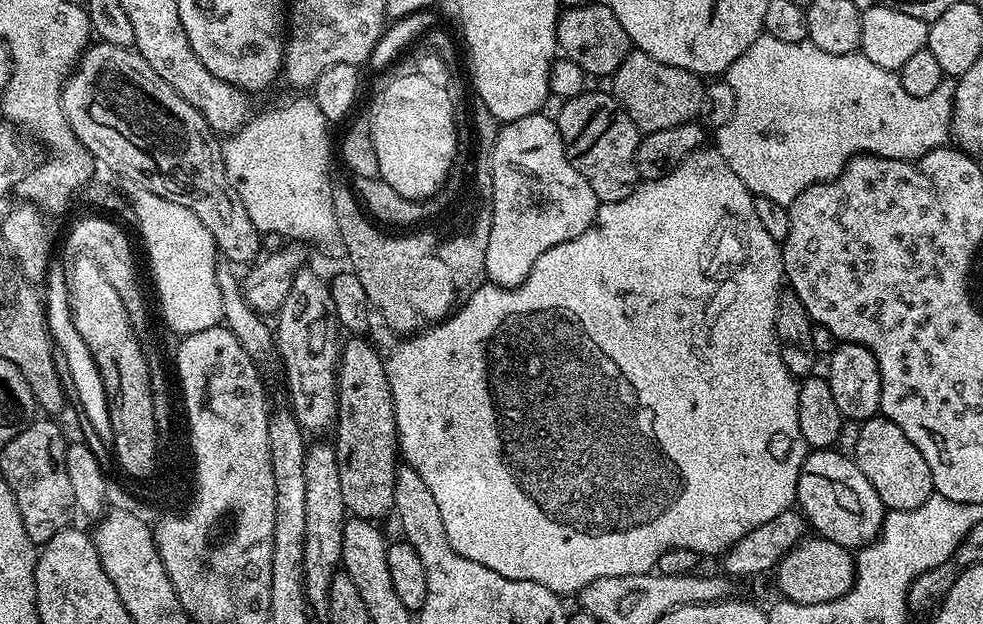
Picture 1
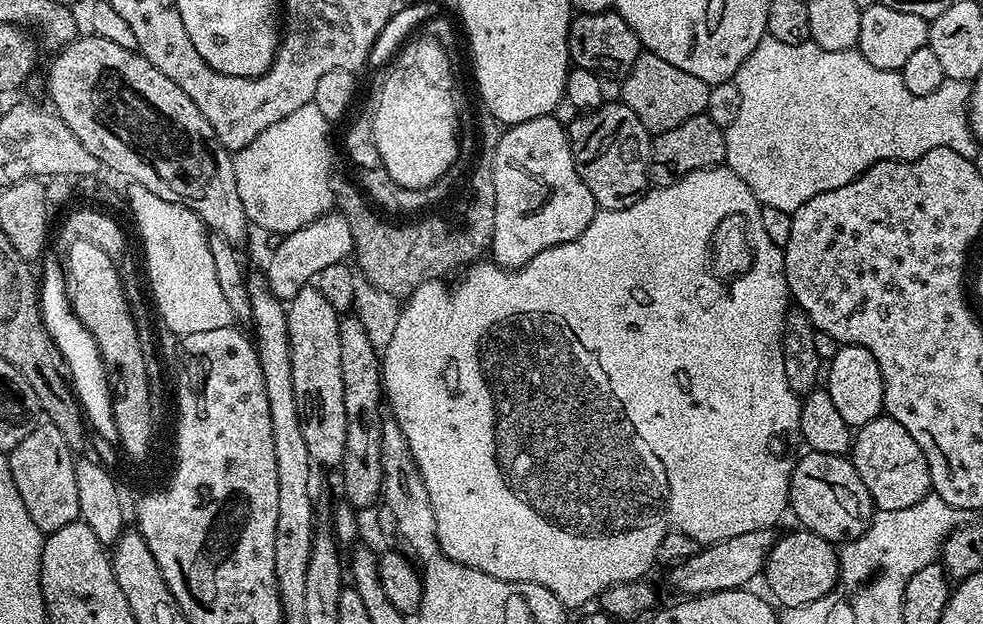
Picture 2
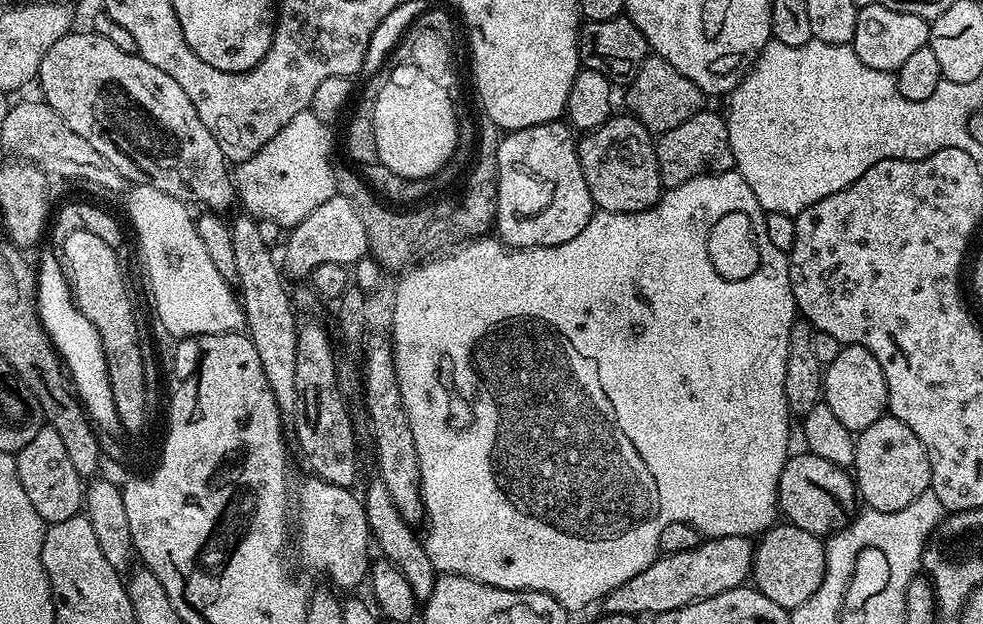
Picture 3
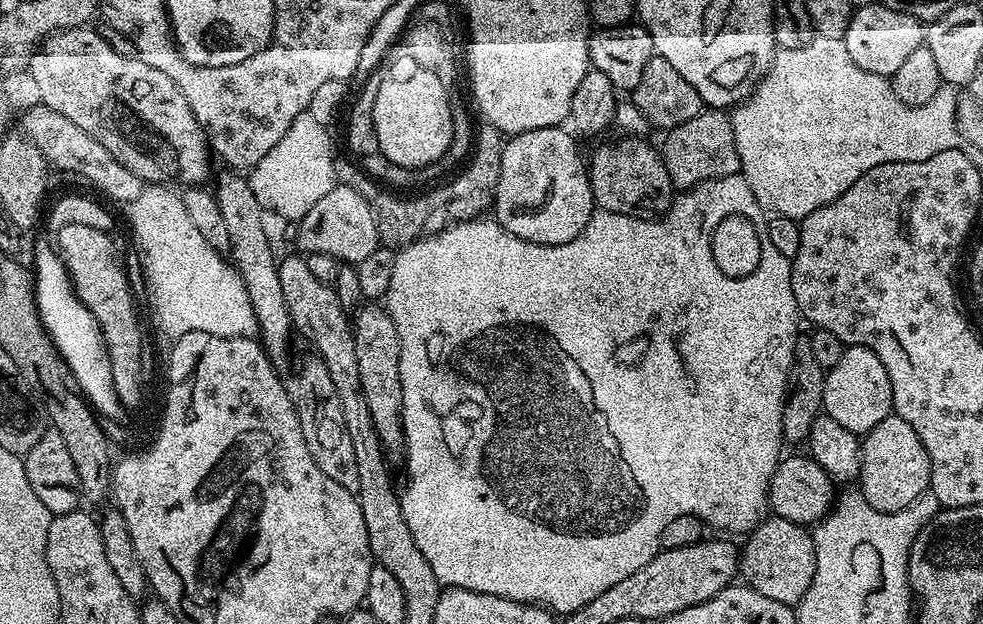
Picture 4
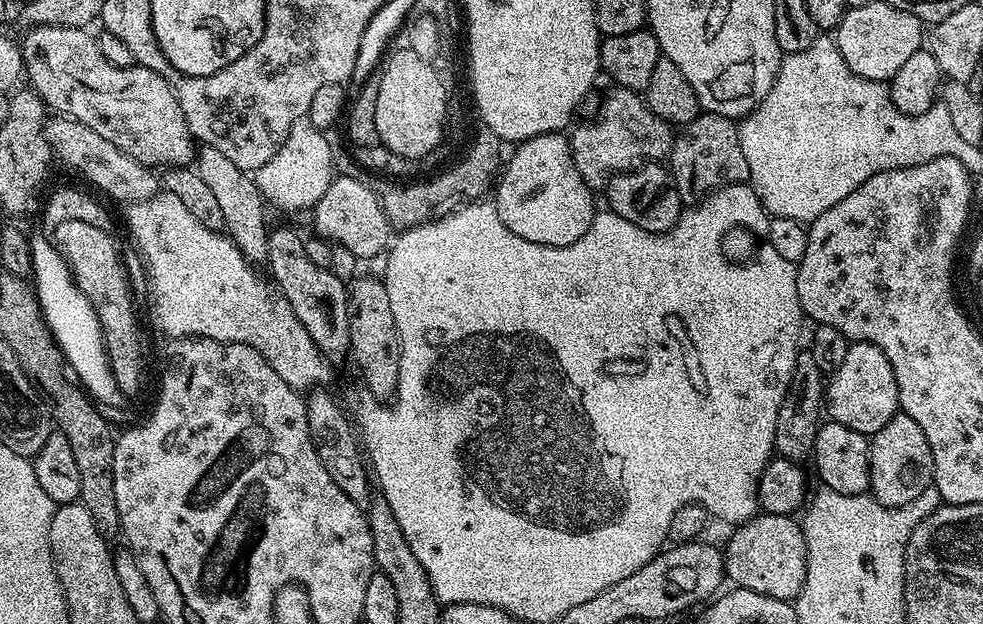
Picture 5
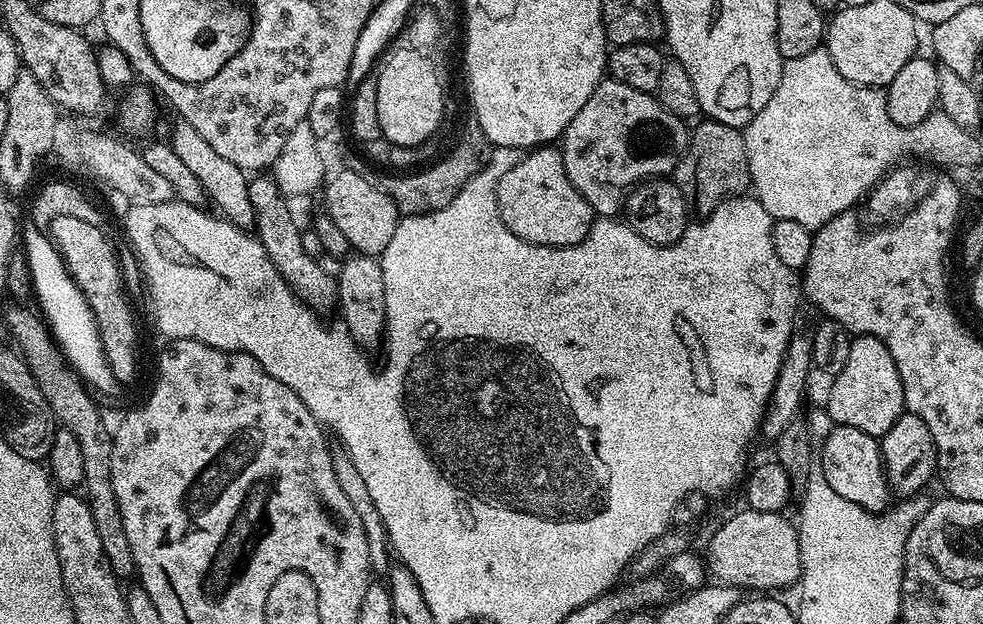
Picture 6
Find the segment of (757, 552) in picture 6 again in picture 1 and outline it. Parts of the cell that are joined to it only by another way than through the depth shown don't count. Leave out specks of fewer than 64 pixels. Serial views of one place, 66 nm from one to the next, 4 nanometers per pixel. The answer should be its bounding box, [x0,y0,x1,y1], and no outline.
[774,538,856,604]

